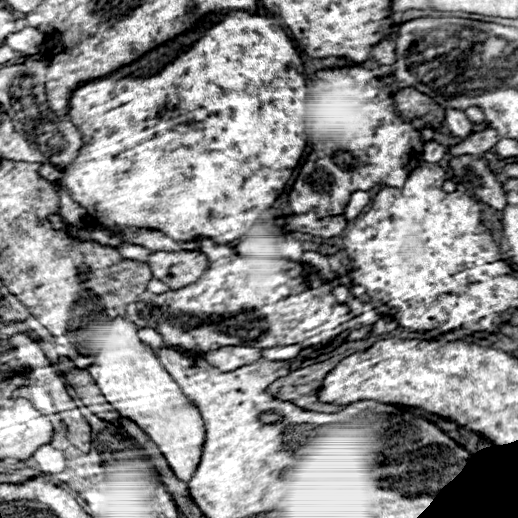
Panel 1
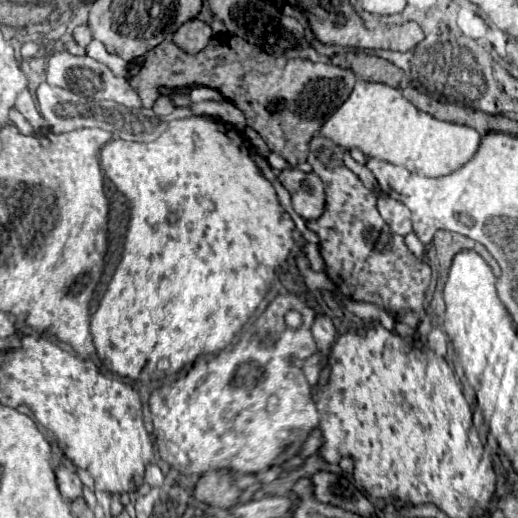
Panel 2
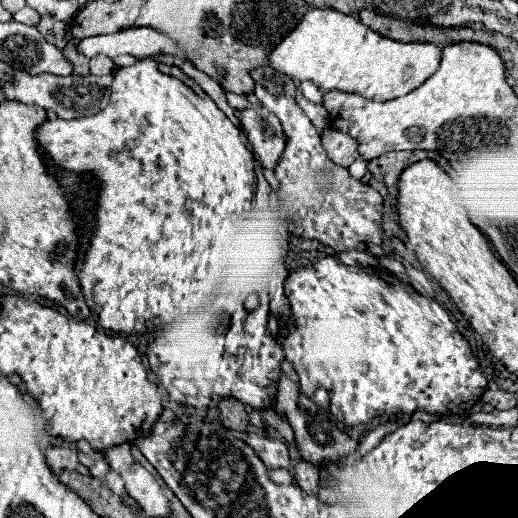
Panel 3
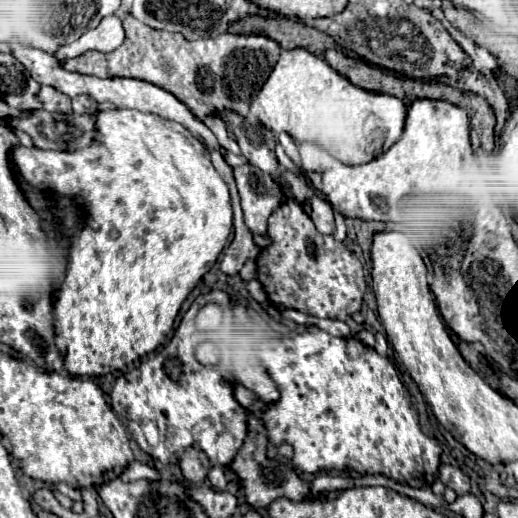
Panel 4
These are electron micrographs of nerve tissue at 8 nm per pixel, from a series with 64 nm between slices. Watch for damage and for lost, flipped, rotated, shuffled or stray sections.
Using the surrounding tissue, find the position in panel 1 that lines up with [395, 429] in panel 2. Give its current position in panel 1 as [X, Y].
[429, 248]

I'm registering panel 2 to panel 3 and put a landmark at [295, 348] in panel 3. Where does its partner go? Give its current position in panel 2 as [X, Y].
[332, 414]

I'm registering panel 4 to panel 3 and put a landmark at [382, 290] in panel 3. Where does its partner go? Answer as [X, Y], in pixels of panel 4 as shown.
[355, 355]

